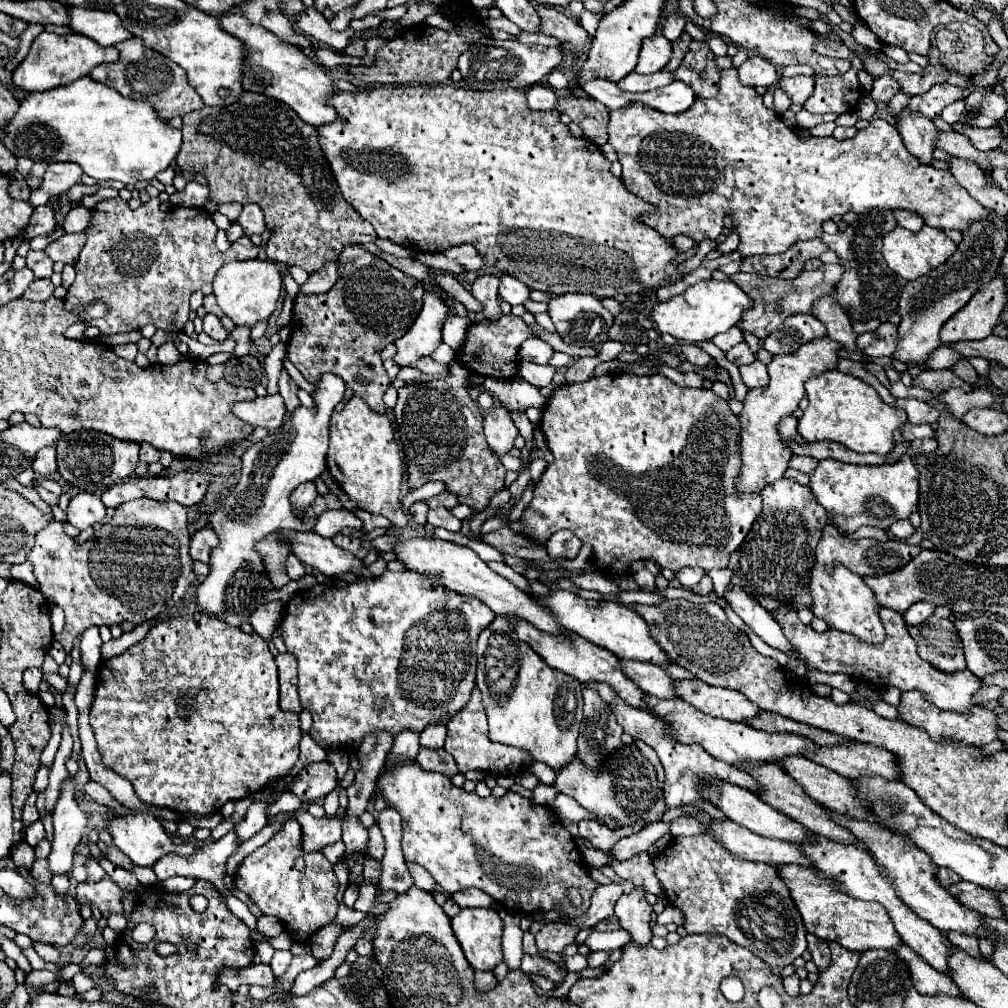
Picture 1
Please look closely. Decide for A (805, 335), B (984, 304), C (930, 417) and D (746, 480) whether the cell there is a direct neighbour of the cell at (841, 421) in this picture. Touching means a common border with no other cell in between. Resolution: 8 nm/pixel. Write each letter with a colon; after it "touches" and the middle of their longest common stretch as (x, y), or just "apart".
A: apart
B: apart
C: touches (902, 409)
D: touches (815, 376)

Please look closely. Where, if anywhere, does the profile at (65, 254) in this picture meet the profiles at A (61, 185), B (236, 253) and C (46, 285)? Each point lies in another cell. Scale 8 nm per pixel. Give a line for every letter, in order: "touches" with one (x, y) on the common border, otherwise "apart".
A: apart
B: touches (81, 247)
C: apart

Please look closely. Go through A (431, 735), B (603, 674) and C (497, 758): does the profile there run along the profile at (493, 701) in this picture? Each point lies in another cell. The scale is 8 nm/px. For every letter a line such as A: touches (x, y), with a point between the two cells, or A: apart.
A: apart
B: touches (542, 658)
C: touches (488, 729)

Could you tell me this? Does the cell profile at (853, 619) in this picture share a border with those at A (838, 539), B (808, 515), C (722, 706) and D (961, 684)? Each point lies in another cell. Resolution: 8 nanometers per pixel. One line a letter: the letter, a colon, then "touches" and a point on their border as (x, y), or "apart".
A: touches (843, 566)
B: touches (810, 588)
C: apart
D: touches (859, 637)

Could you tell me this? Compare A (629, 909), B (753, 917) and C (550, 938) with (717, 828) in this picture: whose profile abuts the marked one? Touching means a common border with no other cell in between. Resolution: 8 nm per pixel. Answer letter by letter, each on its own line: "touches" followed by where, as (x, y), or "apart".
A: apart
B: touches (737, 855)
C: apart

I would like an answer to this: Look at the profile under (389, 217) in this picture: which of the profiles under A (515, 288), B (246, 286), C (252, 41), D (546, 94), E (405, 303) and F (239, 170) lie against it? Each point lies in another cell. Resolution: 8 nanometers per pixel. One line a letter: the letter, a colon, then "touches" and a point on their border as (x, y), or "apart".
A: touches (517, 279)
B: apart
C: touches (335, 110)
D: touches (532, 108)
E: apart
F: touches (339, 187)

